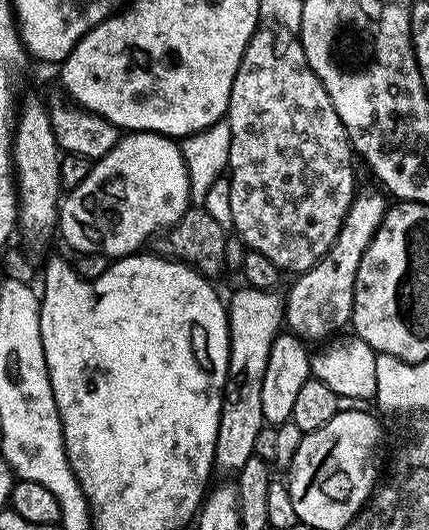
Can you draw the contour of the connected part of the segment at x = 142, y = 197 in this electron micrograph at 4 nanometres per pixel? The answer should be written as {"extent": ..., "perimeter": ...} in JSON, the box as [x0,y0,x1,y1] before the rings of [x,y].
{"extent":[58,131,190,256],"perimeter":[[[129,131],[108,154],[93,163],[90,174],[82,178],[82,186],[61,199],[58,232],[76,254],[131,256],[161,230],[178,223],[189,207],[190,178],[180,144],[157,132]]]}

